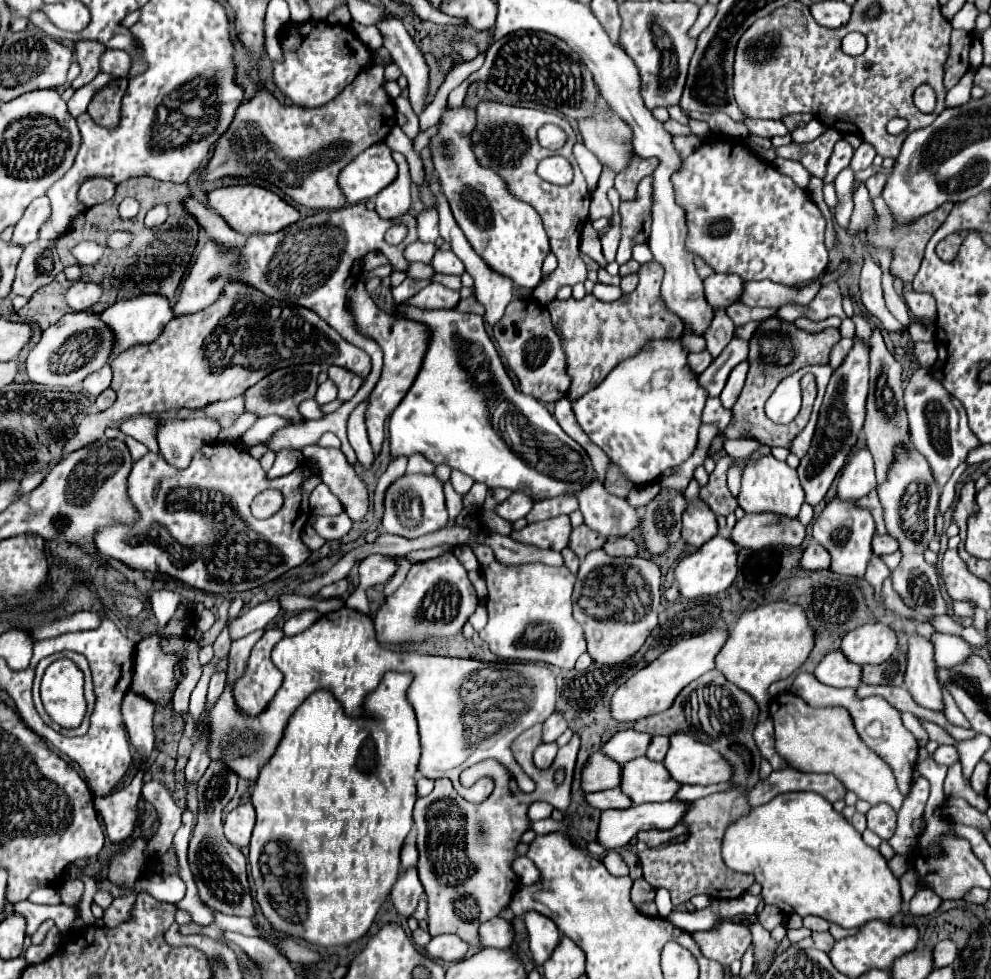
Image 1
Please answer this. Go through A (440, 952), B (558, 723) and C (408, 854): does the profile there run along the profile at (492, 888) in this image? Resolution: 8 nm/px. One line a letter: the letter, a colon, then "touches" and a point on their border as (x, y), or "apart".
A: touches (453, 934)
B: touches (542, 732)
C: touches (417, 852)

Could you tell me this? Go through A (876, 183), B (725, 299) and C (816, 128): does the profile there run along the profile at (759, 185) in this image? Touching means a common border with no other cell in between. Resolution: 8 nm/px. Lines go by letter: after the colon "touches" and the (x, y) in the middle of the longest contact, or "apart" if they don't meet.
A: apart
B: touches (731, 273)
C: apart

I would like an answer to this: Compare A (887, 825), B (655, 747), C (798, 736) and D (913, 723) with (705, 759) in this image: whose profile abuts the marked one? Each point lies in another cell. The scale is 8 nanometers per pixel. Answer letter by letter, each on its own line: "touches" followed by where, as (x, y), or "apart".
A: apart
B: touches (668, 750)
C: apart
D: apart

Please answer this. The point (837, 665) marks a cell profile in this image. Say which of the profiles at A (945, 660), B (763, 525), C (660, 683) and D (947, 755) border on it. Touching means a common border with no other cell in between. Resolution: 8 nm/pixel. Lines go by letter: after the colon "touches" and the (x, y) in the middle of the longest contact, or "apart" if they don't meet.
A: apart
B: apart
C: apart
D: apart

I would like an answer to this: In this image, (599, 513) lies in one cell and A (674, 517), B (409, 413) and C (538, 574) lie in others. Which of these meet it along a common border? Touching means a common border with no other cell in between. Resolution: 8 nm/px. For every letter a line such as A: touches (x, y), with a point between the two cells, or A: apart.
A: touches (638, 519)
B: touches (586, 487)
C: apart

